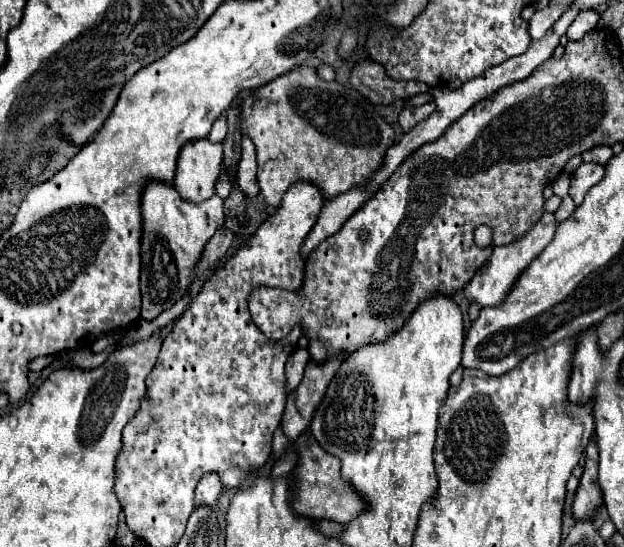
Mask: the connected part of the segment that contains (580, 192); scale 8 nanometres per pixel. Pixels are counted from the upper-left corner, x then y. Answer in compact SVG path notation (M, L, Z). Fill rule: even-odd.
M582 163L576 173L572 175L572 183L570 183L570 197L574 199L576 205L580 205L584 201L584 195L590 187L594 187L596 183L600 183L604 177L604 167L598 163Z

